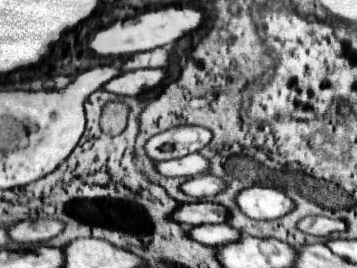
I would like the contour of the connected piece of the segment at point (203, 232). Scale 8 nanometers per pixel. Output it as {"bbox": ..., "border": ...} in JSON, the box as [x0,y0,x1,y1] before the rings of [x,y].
{"bbox":[186,223,242,247],"border":[[[226,223],[222,225],[198,225],[198,227],[192,227],[186,231],[190,235],[190,239],[202,243],[202,245],[210,245],[210,247],[218,247],[218,245],[224,245],[224,243],[230,243],[230,241],[238,241],[242,235],[228,227]]]}

